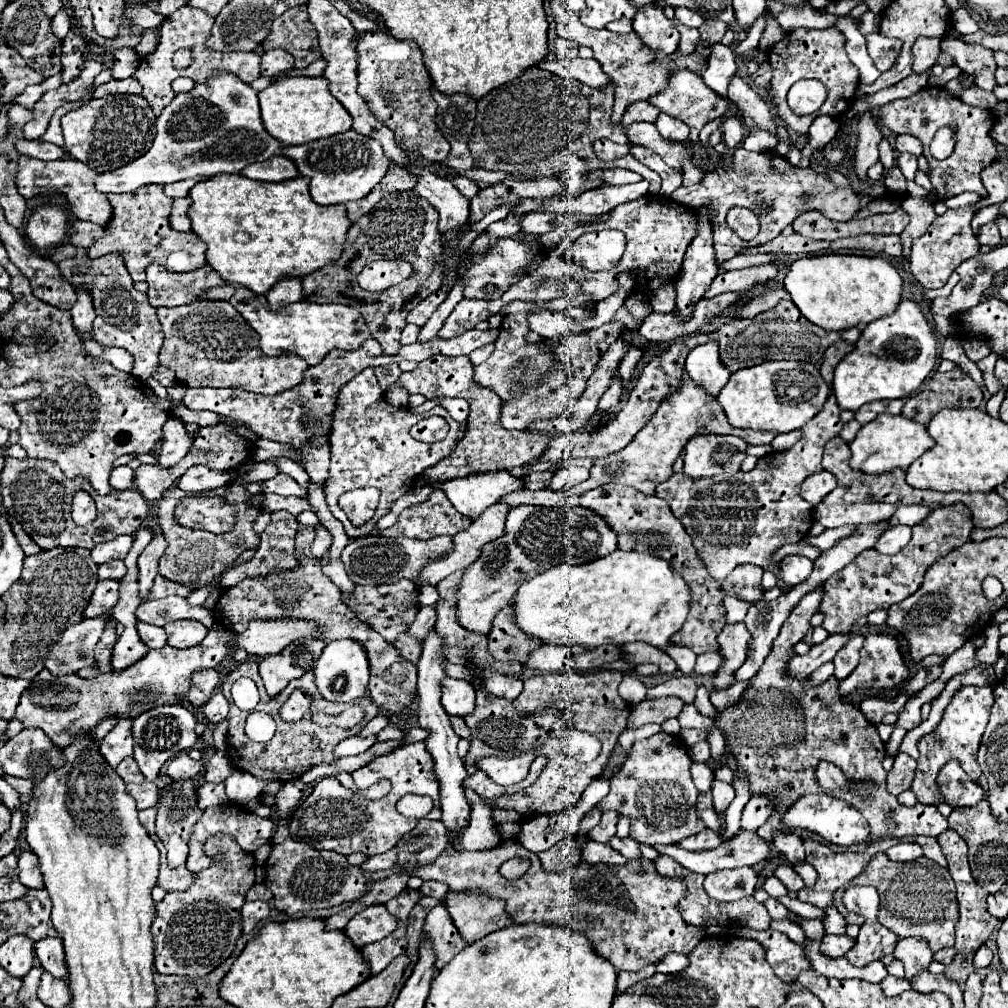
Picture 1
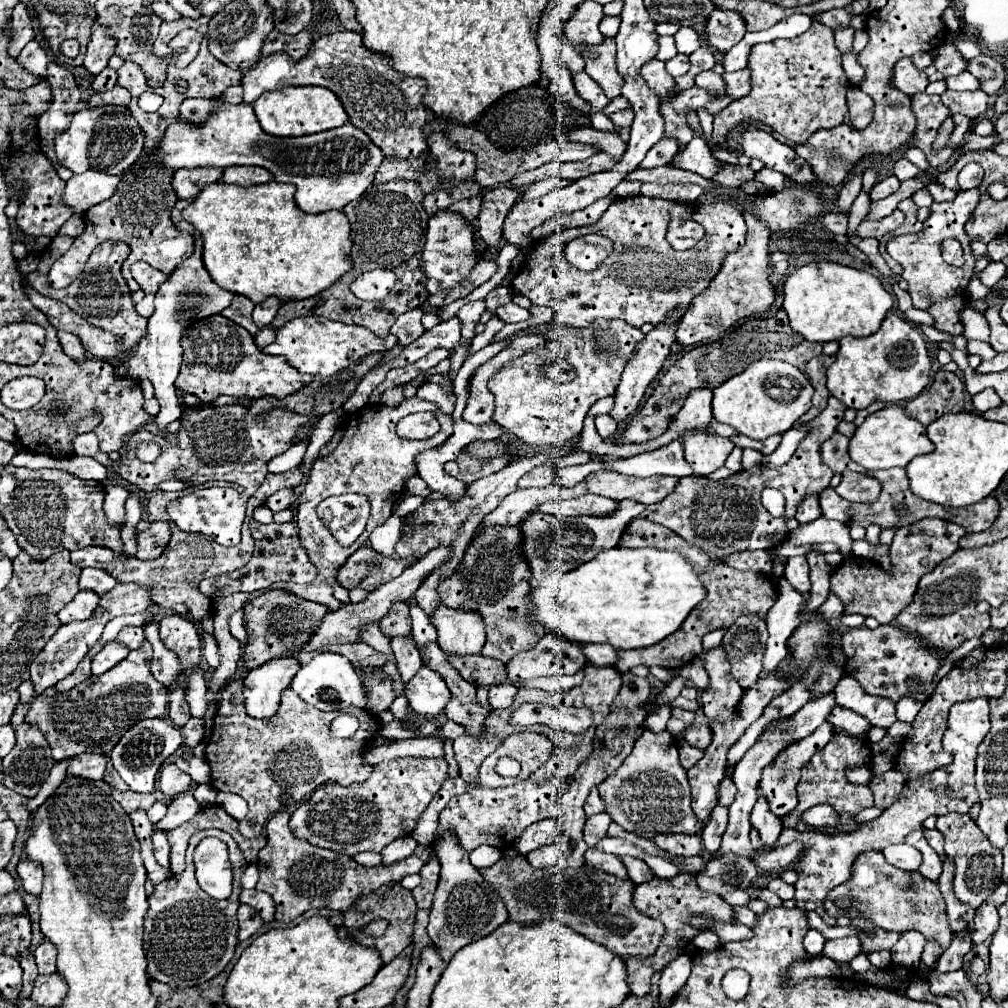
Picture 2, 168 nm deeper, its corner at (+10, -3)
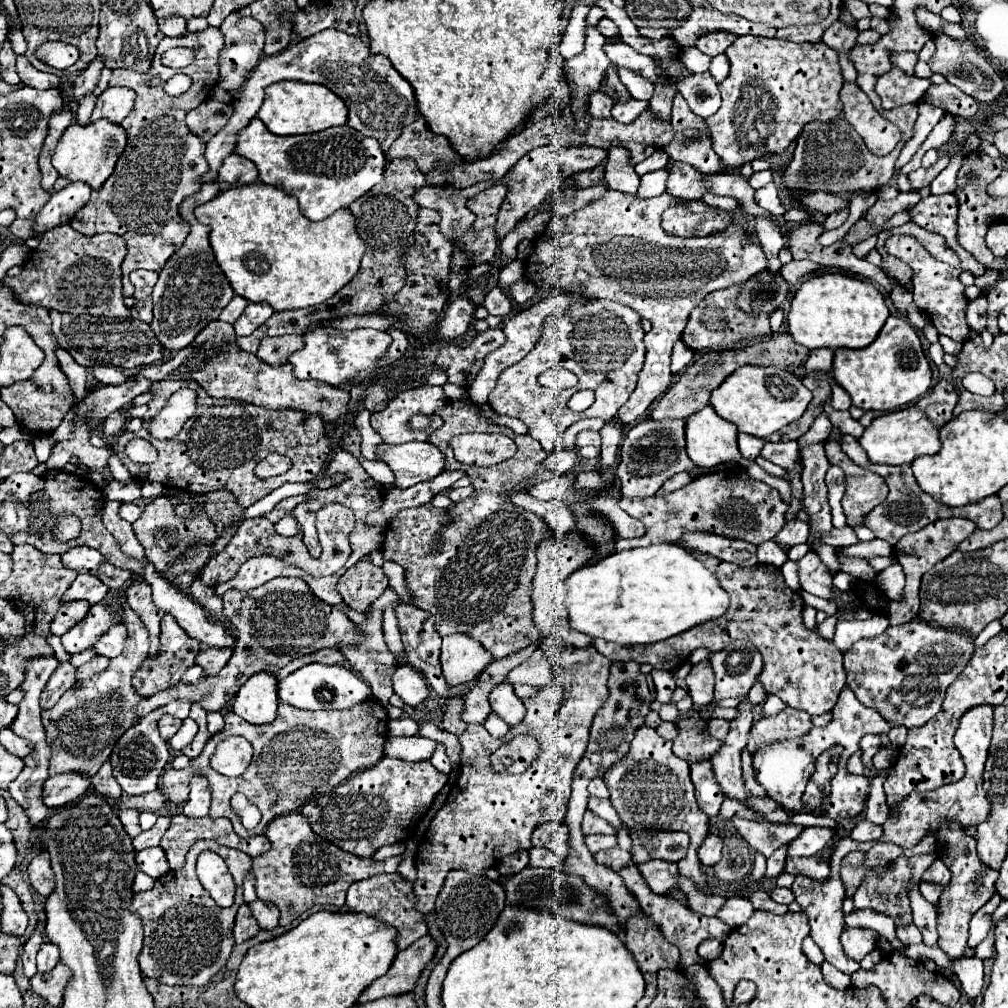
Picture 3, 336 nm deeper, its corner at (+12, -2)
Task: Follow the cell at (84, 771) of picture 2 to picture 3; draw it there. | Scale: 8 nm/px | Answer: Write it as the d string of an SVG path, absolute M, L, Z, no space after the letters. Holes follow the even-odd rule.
M58 773L44 783L44 803L48 807L62 807L82 797L88 789L90 779L82 777L82 773Z

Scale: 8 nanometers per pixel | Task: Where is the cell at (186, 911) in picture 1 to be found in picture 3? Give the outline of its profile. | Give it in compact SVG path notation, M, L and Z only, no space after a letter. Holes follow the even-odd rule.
M196 841L186 863L180 871L168 871L150 891L136 893L132 899L132 911L136 911L144 925L144 947L140 951L140 971L144 977L154 977L164 985L206 985L228 961L234 949L234 917L242 901L242 879L252 867L252 859L246 853L230 847L222 847L216 841ZM204 849L216 851L236 877L236 901L232 907L218 907L196 877L196 857Z

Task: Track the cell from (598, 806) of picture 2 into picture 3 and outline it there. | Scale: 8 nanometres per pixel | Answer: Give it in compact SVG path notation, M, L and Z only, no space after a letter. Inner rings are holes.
M594 779L594 781L590 781L590 785L588 785L588 793L594 795L594 797L600 797L600 799L606 799L606 797L608 797L608 789L606 789L606 785L604 785L602 779Z

